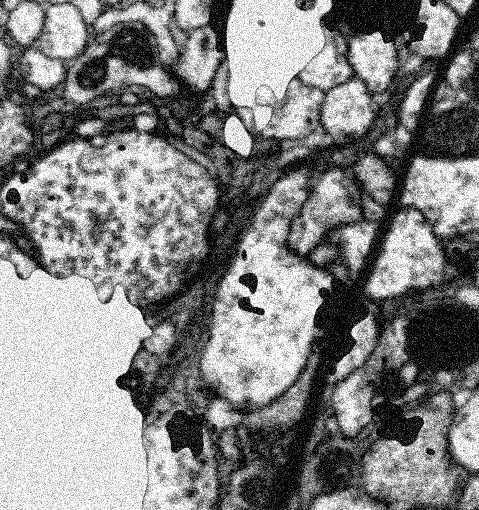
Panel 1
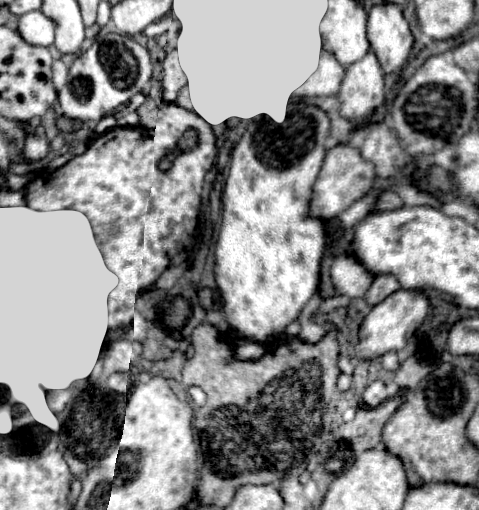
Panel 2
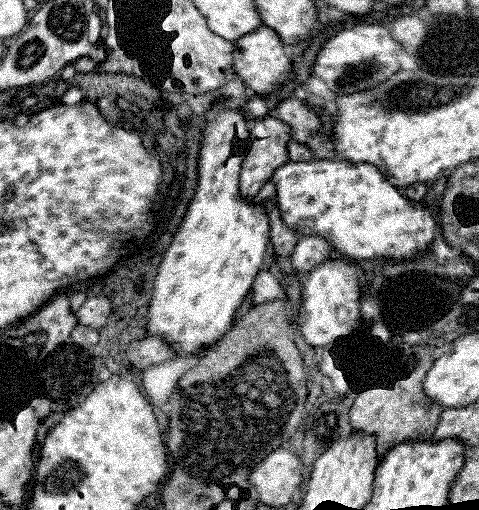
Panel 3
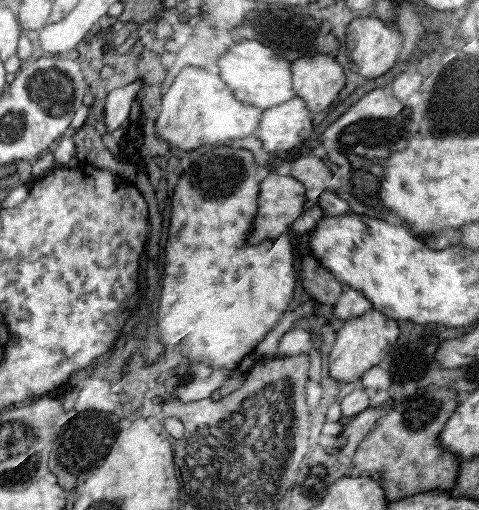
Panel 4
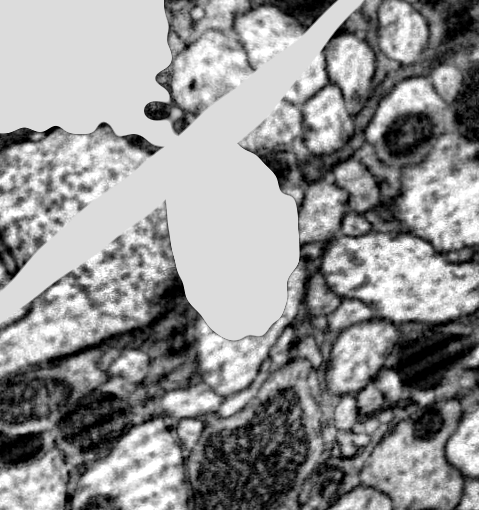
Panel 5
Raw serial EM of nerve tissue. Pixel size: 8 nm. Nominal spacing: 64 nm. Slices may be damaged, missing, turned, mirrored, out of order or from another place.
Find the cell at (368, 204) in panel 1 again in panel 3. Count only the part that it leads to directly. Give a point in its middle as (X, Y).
(298, 153)

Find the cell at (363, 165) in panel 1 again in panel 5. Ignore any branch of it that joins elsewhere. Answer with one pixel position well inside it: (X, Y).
(354, 177)

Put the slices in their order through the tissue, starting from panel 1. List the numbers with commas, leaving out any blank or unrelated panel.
1, 3, 5, 4, 2

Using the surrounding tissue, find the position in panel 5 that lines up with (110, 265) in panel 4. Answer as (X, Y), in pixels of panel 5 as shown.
(157, 238)

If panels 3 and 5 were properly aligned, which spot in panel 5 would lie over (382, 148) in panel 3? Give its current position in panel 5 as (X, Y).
(430, 220)

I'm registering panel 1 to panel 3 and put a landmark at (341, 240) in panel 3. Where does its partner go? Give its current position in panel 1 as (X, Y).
(377, 282)

